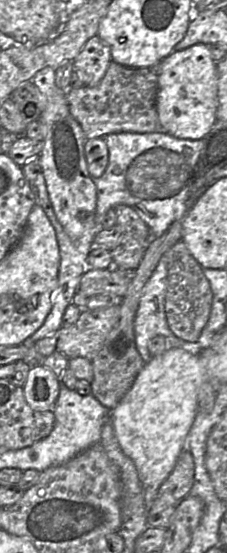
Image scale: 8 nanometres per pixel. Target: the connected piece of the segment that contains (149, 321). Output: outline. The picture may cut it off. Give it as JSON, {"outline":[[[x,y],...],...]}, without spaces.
{"outline":[[[164,255],[142,290],[134,320],[136,349],[145,364],[152,358],[148,343],[158,335],[165,338],[166,350],[183,348],[193,354],[198,354],[203,350],[198,342],[186,342],[176,337],[170,330],[165,315],[166,289],[167,268]]]}

